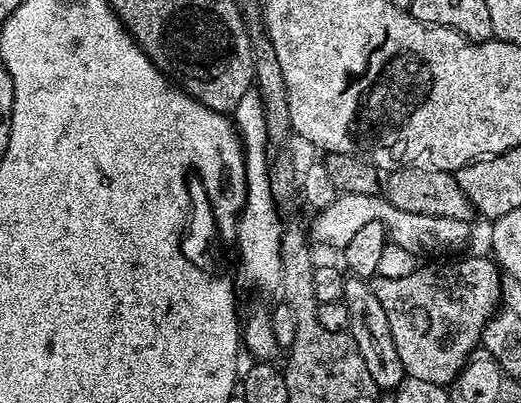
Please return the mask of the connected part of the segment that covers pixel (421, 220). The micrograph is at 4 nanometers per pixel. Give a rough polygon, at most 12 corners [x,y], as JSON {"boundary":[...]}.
{"boundary":[[382,195],[335,196],[310,232],[341,251],[381,221],[405,251],[455,255],[471,225],[397,211]]}

